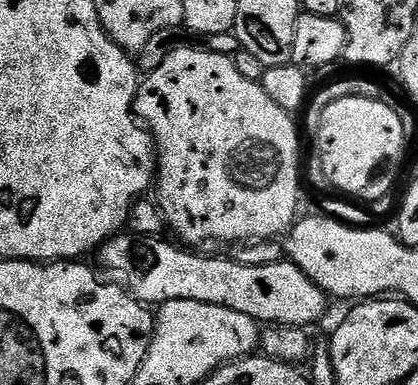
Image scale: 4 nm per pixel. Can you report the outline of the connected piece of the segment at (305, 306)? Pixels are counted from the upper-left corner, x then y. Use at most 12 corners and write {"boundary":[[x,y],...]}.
{"boundary":[[120,232],[99,247],[138,302],[197,300],[311,328],[328,295],[290,260],[246,266]]}

